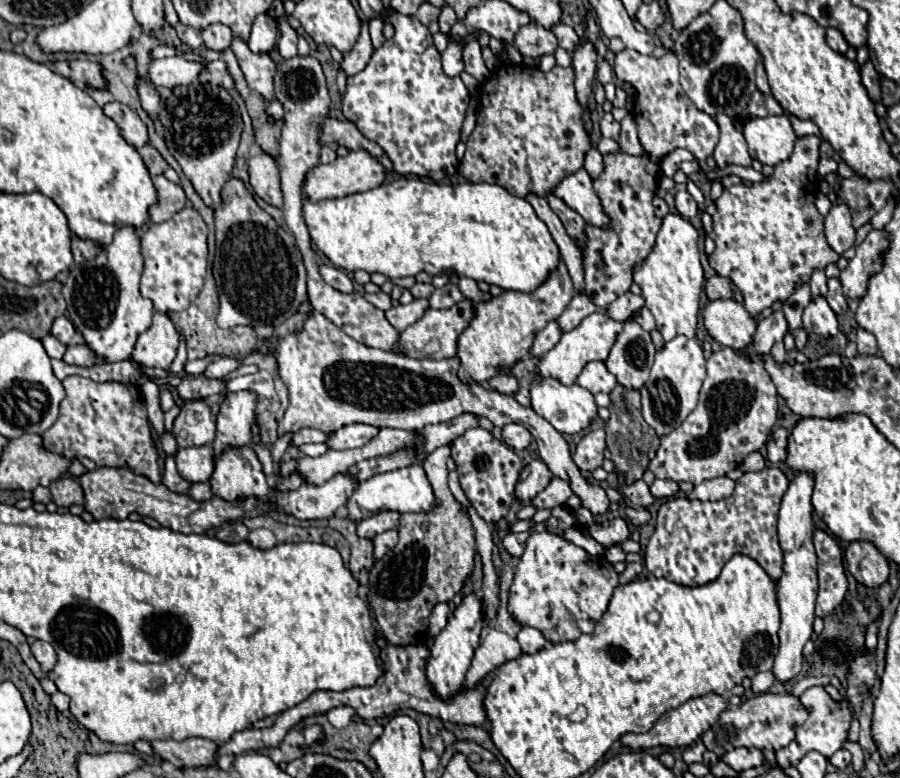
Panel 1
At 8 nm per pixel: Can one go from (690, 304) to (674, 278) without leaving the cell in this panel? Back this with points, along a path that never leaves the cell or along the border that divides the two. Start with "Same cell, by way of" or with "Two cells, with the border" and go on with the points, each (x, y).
Same cell, by way of (679, 287)

